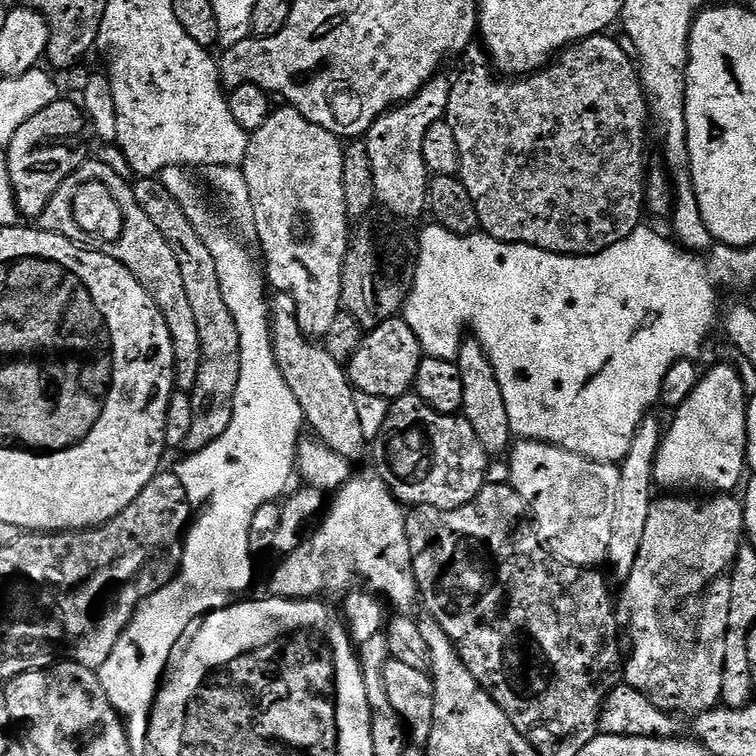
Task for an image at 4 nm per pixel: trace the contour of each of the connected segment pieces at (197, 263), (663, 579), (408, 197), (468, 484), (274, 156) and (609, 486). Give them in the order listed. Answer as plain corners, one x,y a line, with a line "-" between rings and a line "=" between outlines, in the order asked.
140,178
135,182
138,206
142,206
150,222
154,222
158,230
162,230
162,238
170,242
170,250
174,250
174,258
178,258
178,270
182,270
182,283
186,285
186,298
190,298
190,307
194,309
194,318
198,321
198,338
202,338
198,392
204,395
204,405
199,405
194,426
190,426
190,434
186,434
186,442
182,446
185,453
191,454
226,434
226,426
230,426
234,394
238,390
240,377
240,335
238,326
234,326
234,314
230,314
226,298
222,298
222,282
218,280
218,266
214,266
214,257
210,250
206,250
206,242
192,225
174,194
166,190
163,179
160,178
=
664,494
661,500
660,497
653,499
638,562
634,562
630,578
622,584
622,616
628,619
628,640
632,643
626,648
622,676
631,688
646,694
665,710
699,714
721,703
732,568
745,536
744,506
735,495
689,498
684,494
=
444,74
433,76
432,80
422,85
410,99
383,112
373,122
366,134
366,143
370,150
370,166
374,166
376,199
381,205
385,204
388,207
385,209
391,215
405,222
413,222
412,220
418,219
423,212
425,214
429,207
430,173
426,166
426,158
422,158
422,141
426,138
426,130
430,130
430,126
434,126
434,122
447,117
451,89
452,80
449,77
444,77
=
415,394
398,396
388,405
388,416
384,420
384,464
388,467
386,483
392,495
405,506
425,504
442,510
454,510
470,502
484,488
488,476
490,454
478,440
474,426
462,414
447,416
434,410
=
291,106
277,107
268,121
264,123
258,131
251,133
246,158
242,165
242,171
246,178
248,187
248,204
252,208
252,220
256,223
256,236
260,239
260,248
264,251
263,263
266,265
266,280
275,291
280,294
287,294
294,298
296,303
296,317
298,326
310,338
322,338
326,330
330,330
330,325
334,322
334,314
342,310
340,291
342,290
342,270
344,269
344,259
348,253
348,241
350,239
350,217
346,210
346,202
342,198
342,162
344,161
345,145
341,137
335,136
330,130
322,130
322,126
314,126
297,108
=
523,438
511,445
508,458
507,479
528,503
531,523
544,547
565,564
593,569
603,565
608,558
616,500
620,497
619,467
612,462
587,460
541,440

